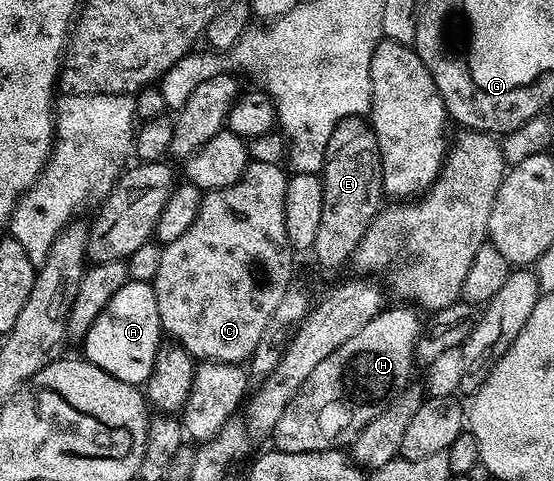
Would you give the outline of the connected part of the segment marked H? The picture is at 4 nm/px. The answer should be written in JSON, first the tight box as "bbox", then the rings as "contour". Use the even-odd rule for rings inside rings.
{"bbox":[271,305,422,453],"contour":[[[405,305],[382,309],[379,315],[371,318],[367,327],[363,327],[363,331],[359,331],[359,335],[335,347],[335,351],[331,351],[331,355],[327,355],[327,359],[323,359],[323,363],[319,363],[311,375],[307,375],[295,399],[291,399],[283,415],[279,415],[279,423],[275,423],[271,434],[272,444],[284,453],[318,453],[352,446],[359,431],[363,431],[363,427],[367,427],[367,423],[371,423],[379,411],[387,408],[410,385],[412,377],[409,376],[415,370],[417,337],[422,328],[422,318],[417,318],[416,311]]]}

